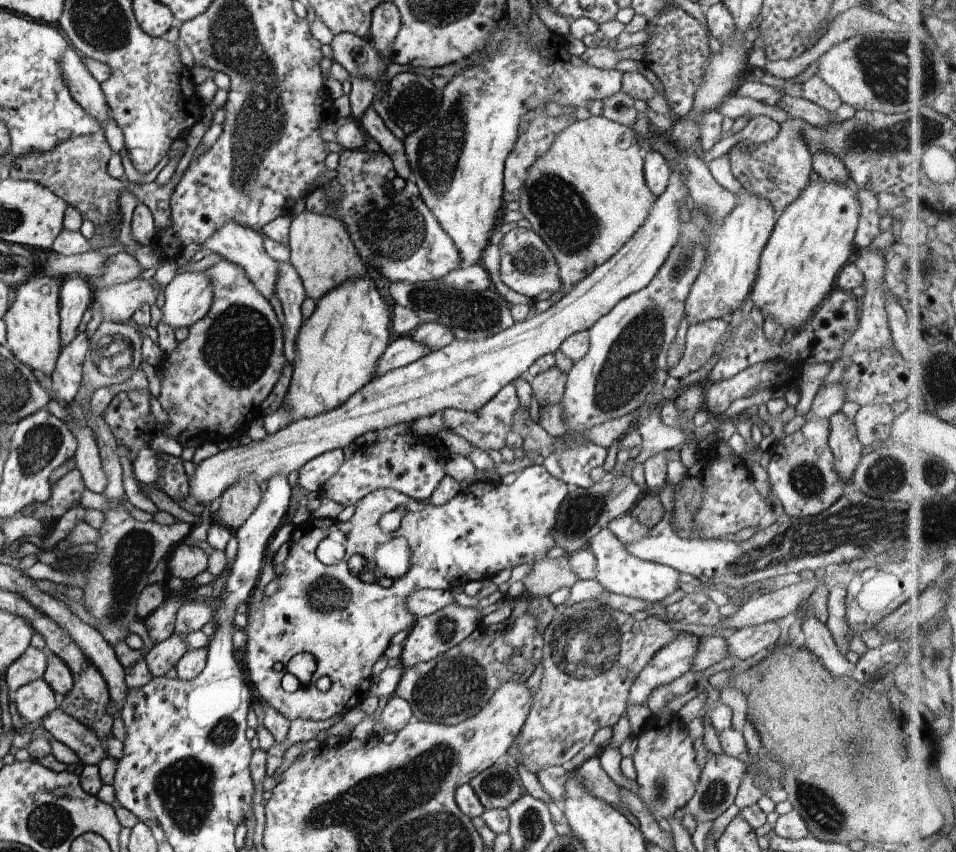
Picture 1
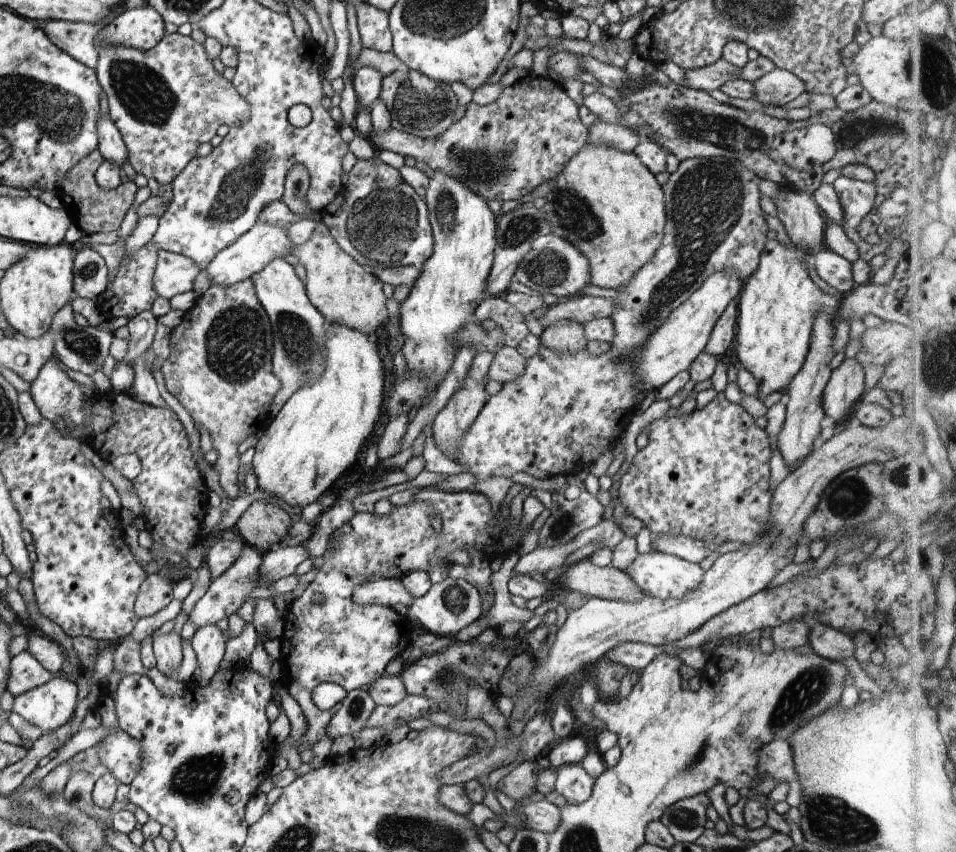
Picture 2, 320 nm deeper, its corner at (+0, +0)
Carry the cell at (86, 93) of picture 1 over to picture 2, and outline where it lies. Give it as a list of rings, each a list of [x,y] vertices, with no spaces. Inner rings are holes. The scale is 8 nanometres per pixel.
[[[101,117],[97,120],[98,146],[97,149],[106,161],[110,161],[115,167],[122,170],[127,162],[128,151],[122,140],[120,131],[111,119]]]

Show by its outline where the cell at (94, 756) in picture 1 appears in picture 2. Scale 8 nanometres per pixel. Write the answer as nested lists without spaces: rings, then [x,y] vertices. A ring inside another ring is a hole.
[[[120,730],[116,734],[108,735],[96,745],[100,748],[99,758],[112,770],[118,783],[130,785],[143,763],[140,740]]]

